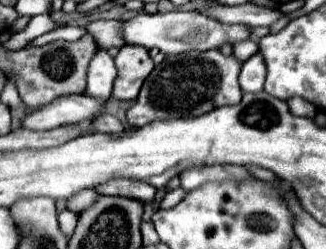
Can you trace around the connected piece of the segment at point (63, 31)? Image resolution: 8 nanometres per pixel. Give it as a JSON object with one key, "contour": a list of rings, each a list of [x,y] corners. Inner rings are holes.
{"contour":[[[64,25],[64,27],[56,27],[54,31],[50,31],[50,33],[42,35],[42,37],[38,37],[38,39],[34,39],[30,45],[46,45],[46,43],[50,43],[50,41],[58,39],[58,37],[82,37],[84,33],[86,33],[86,31],[84,31],[82,27]]]}

